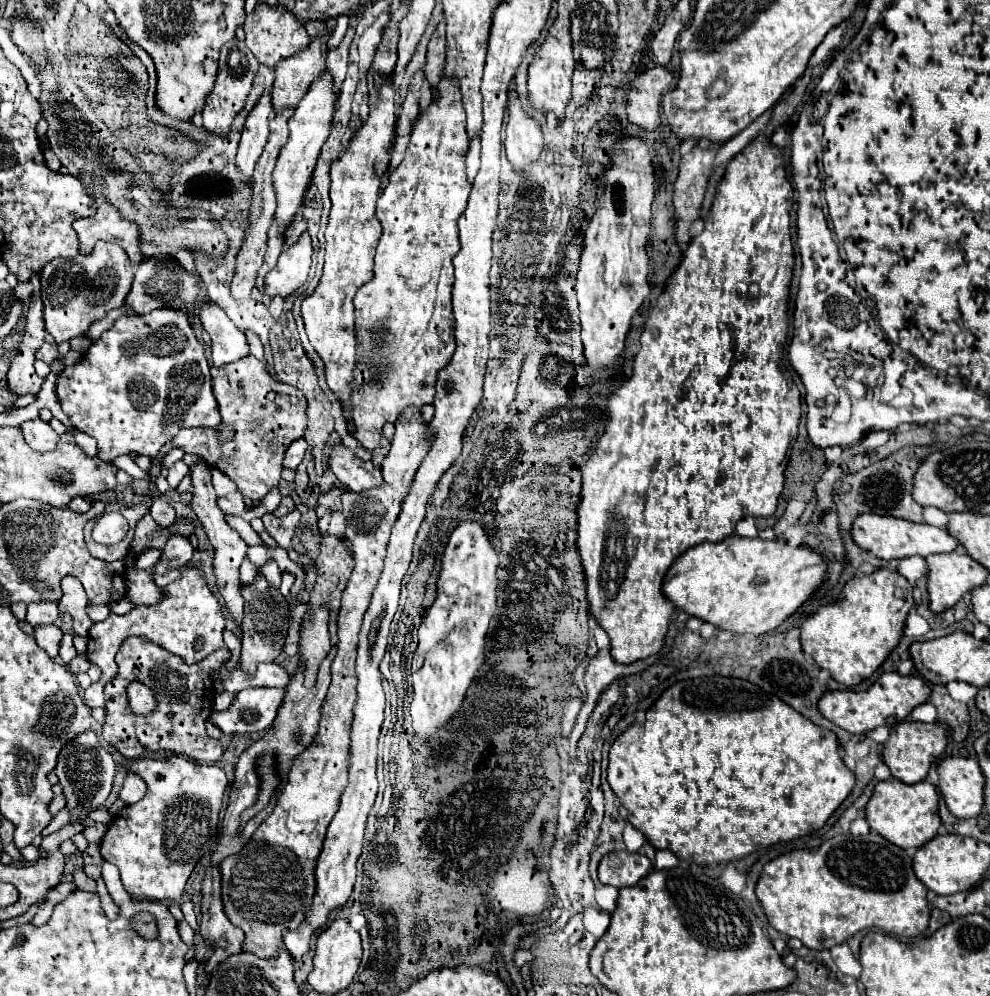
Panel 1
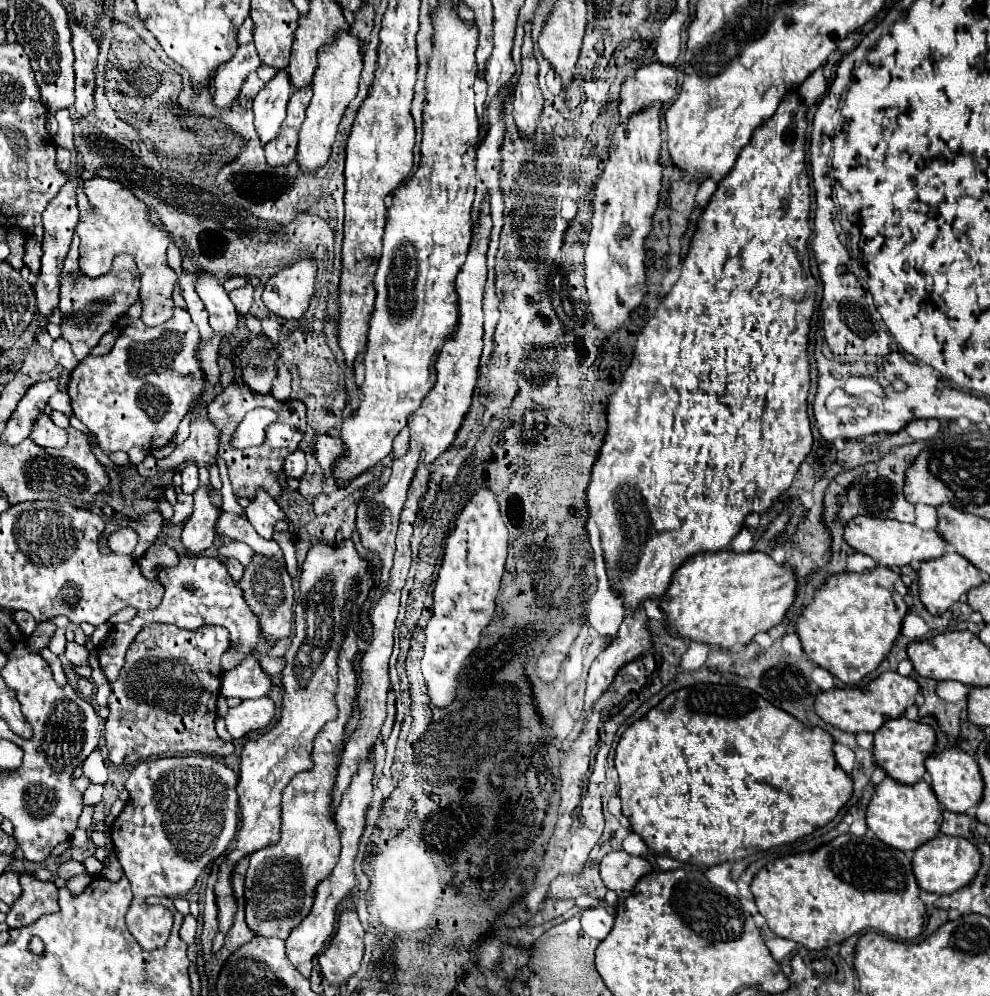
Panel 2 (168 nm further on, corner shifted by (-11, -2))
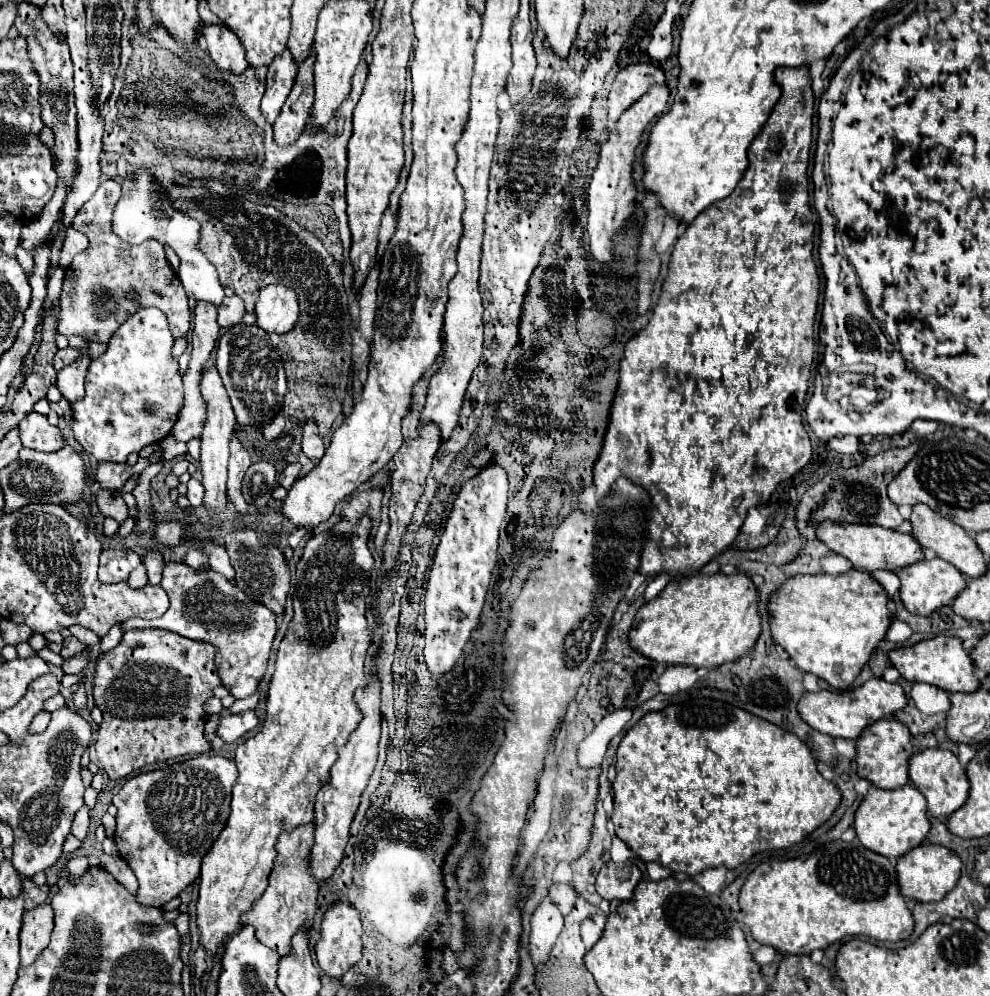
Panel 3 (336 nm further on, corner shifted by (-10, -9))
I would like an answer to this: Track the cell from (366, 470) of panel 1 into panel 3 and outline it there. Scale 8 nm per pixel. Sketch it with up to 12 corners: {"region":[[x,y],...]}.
{"region":[[313,418],[303,424],[303,454],[321,460],[325,448]]}

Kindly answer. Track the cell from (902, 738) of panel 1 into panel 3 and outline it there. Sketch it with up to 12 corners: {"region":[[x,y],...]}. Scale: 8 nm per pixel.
{"region":[[899,720],[857,738],[855,772],[877,788],[905,786],[913,754]]}

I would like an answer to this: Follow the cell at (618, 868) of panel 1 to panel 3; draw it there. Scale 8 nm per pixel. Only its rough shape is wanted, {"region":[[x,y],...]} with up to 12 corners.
{"region":[[607,862],[597,874],[605,900],[631,898],[641,878],[633,862]]}

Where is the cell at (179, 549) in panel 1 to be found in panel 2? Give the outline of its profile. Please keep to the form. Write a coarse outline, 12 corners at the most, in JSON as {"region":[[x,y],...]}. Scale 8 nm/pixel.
{"region":[[212,487],[194,493],[194,511],[182,529],[192,555],[212,547],[220,507],[208,499]]}

